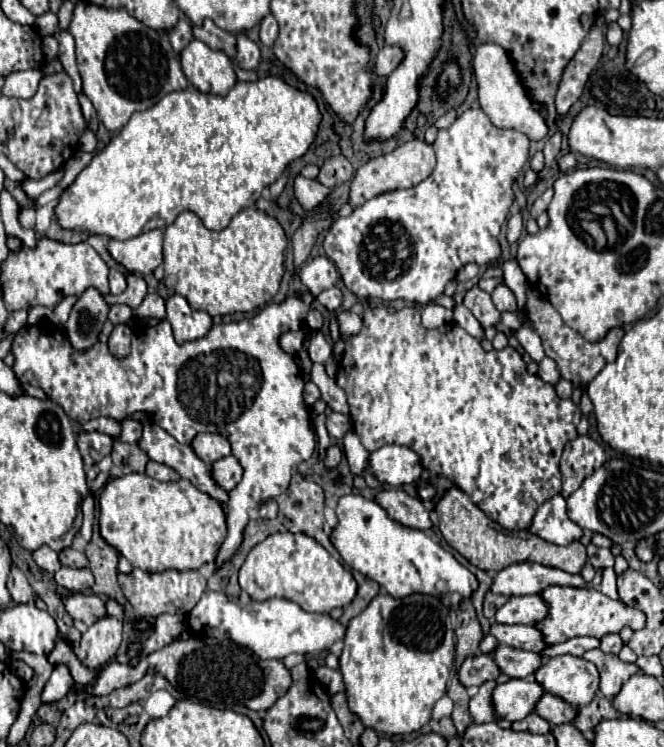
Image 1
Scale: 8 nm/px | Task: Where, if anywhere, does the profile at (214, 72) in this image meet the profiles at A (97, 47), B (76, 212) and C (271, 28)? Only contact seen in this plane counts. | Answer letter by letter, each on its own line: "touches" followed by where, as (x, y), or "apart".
A: touches (182, 69)
B: touches (212, 93)
C: apart

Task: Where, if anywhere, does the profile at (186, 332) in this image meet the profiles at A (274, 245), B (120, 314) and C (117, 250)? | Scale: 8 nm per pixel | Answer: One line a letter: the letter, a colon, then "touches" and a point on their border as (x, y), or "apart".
A: touches (193, 307)
B: apart
C: apart

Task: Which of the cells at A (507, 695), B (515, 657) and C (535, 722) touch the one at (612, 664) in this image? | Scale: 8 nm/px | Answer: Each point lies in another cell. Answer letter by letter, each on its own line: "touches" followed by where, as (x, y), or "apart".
A: apart
B: apart
C: apart

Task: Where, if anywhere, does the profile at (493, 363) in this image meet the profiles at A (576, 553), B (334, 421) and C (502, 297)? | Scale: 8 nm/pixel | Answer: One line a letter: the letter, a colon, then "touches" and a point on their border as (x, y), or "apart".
A: touches (486, 513)
B: touches (351, 421)
C: apart

